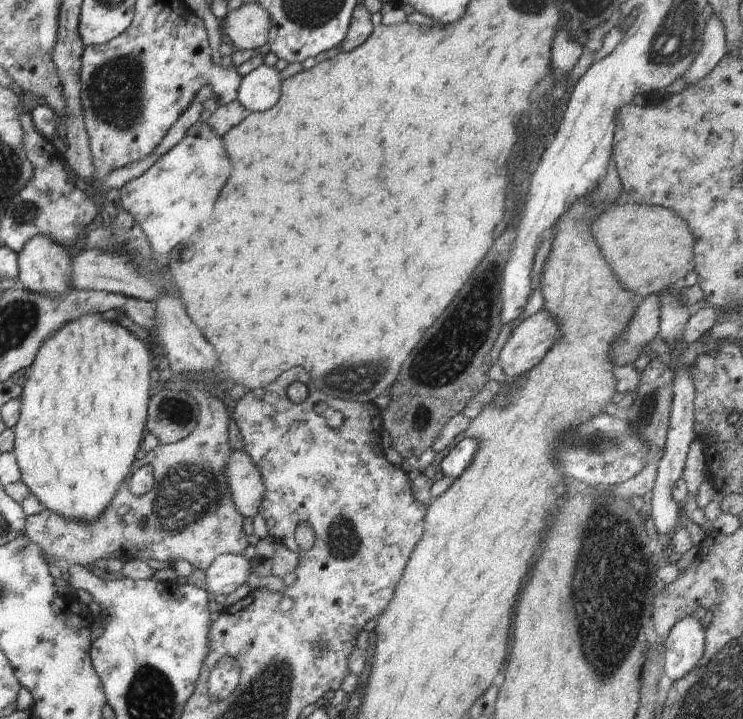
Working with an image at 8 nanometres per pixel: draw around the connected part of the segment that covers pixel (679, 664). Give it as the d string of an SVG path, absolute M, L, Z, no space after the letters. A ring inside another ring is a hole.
M691 615L678 620L669 631L663 652L663 672L673 682L689 674L705 652L705 629Z

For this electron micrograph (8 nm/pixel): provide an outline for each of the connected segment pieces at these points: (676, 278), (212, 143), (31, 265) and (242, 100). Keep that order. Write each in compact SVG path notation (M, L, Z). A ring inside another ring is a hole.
M630 202L612 205L591 223L591 234L621 288L633 293L638 299L658 295L674 288L676 284L682 284L685 277L695 270L693 237L685 223L672 210L662 206L636 205Z
M206 122L194 124L186 134L186 137L168 150L157 162L148 168L140 177L130 180L122 189L118 189L112 195L116 202L120 203L123 210L128 211L132 217L132 222L137 223L148 240L152 251L166 262L170 250L184 242L184 238L190 238L194 230L212 214L212 204L228 180L228 174L232 172L228 154L222 148L222 140L209 130Z
M49 235L34 236L25 243L20 253L17 254L20 286L23 289L44 295L62 295L74 290L69 286L71 256L70 249L55 242Z
M261 65L242 77L236 101L250 113L266 112L278 104L281 82L275 67Z

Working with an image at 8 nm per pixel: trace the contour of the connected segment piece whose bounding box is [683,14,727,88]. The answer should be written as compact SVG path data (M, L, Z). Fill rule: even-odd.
M715 14L705 24L701 40L699 54L683 75L685 88L696 85L698 81L704 79L727 55L724 28Z

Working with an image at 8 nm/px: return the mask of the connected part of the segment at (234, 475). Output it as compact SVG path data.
M233 451L225 465L227 486L242 517L254 517L265 492L262 478L245 451Z

